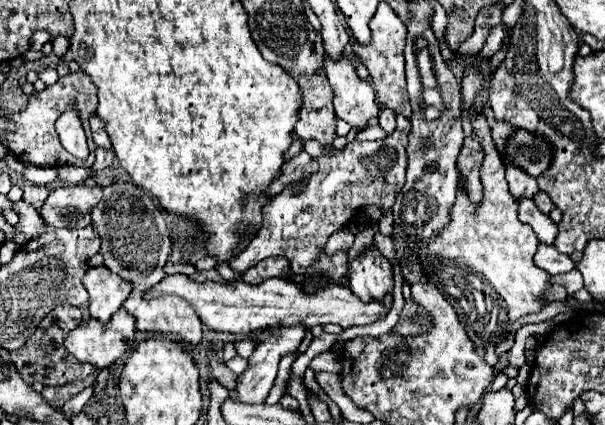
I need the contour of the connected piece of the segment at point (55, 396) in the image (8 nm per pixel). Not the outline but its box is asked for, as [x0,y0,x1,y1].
[43,376,97,408]

